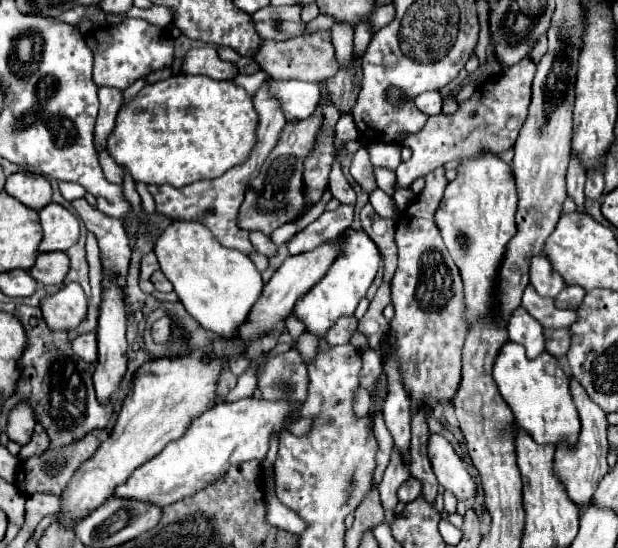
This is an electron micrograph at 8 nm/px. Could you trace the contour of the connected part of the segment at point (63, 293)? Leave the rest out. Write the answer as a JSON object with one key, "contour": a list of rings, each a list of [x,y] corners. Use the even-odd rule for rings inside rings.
{"contour":[[[67,284],[41,302],[43,318],[51,330],[75,330],[87,316],[87,296],[79,284]]]}

